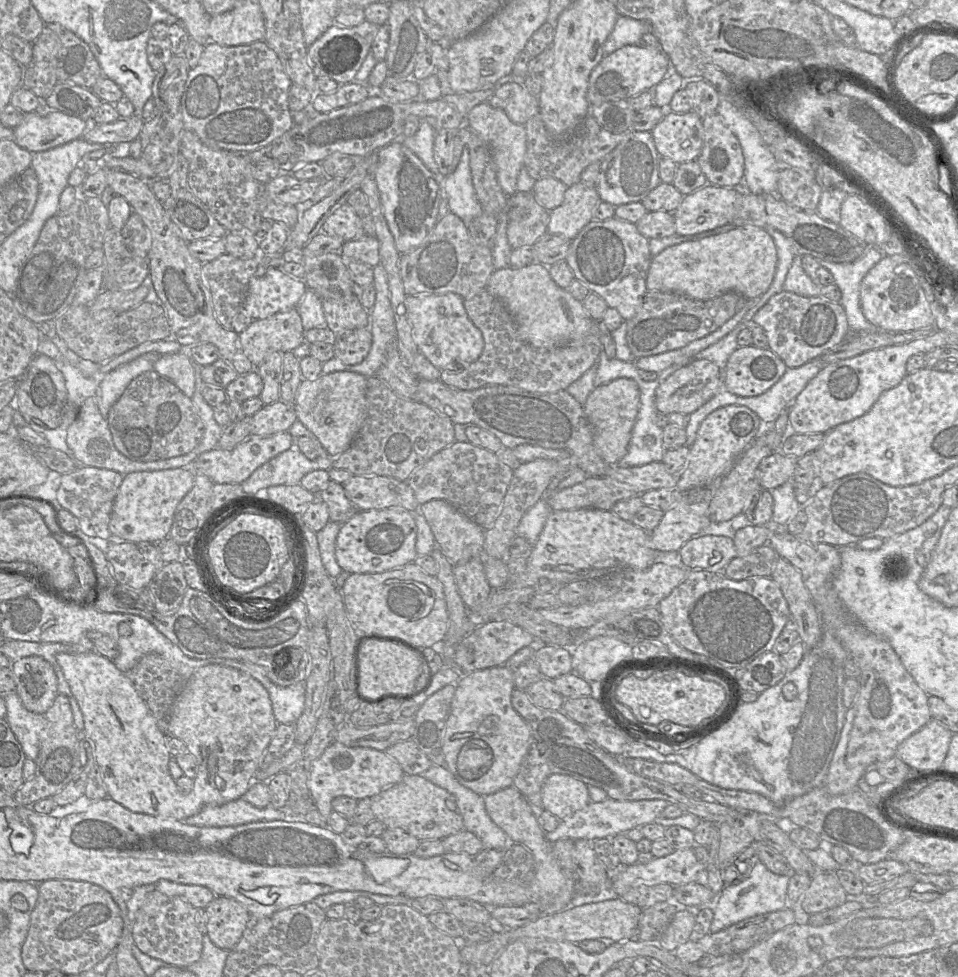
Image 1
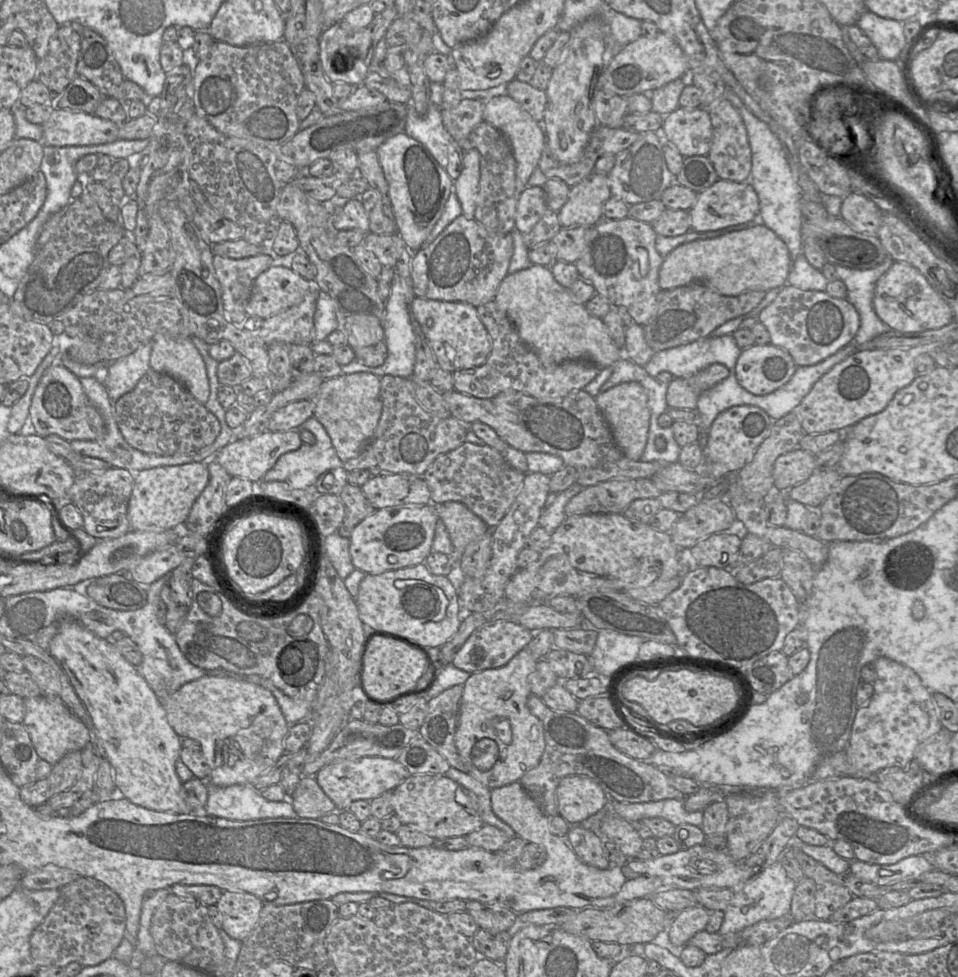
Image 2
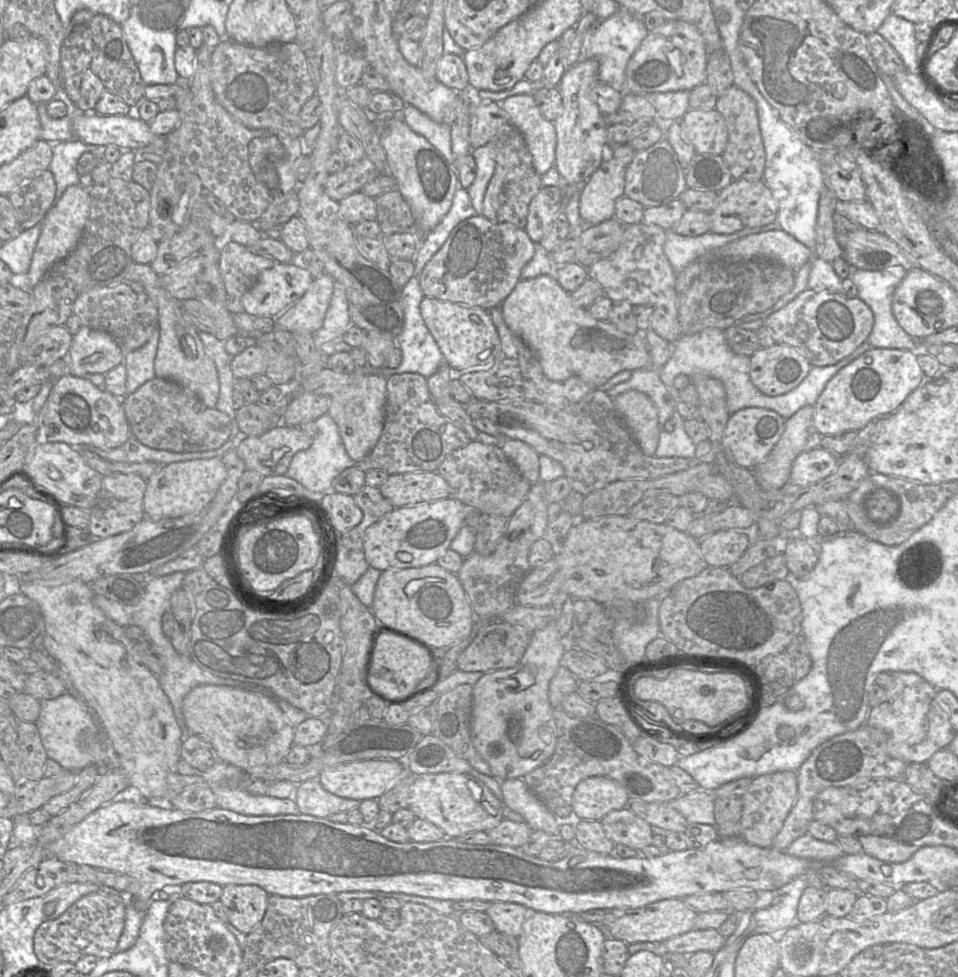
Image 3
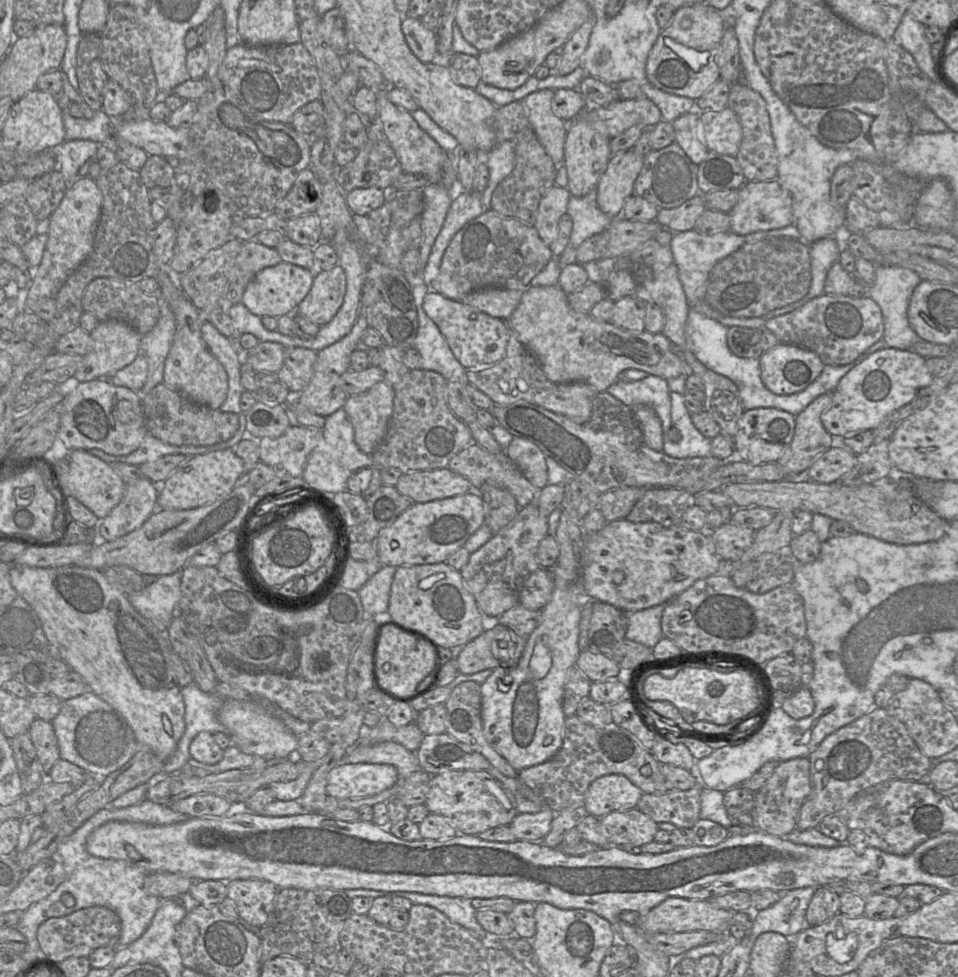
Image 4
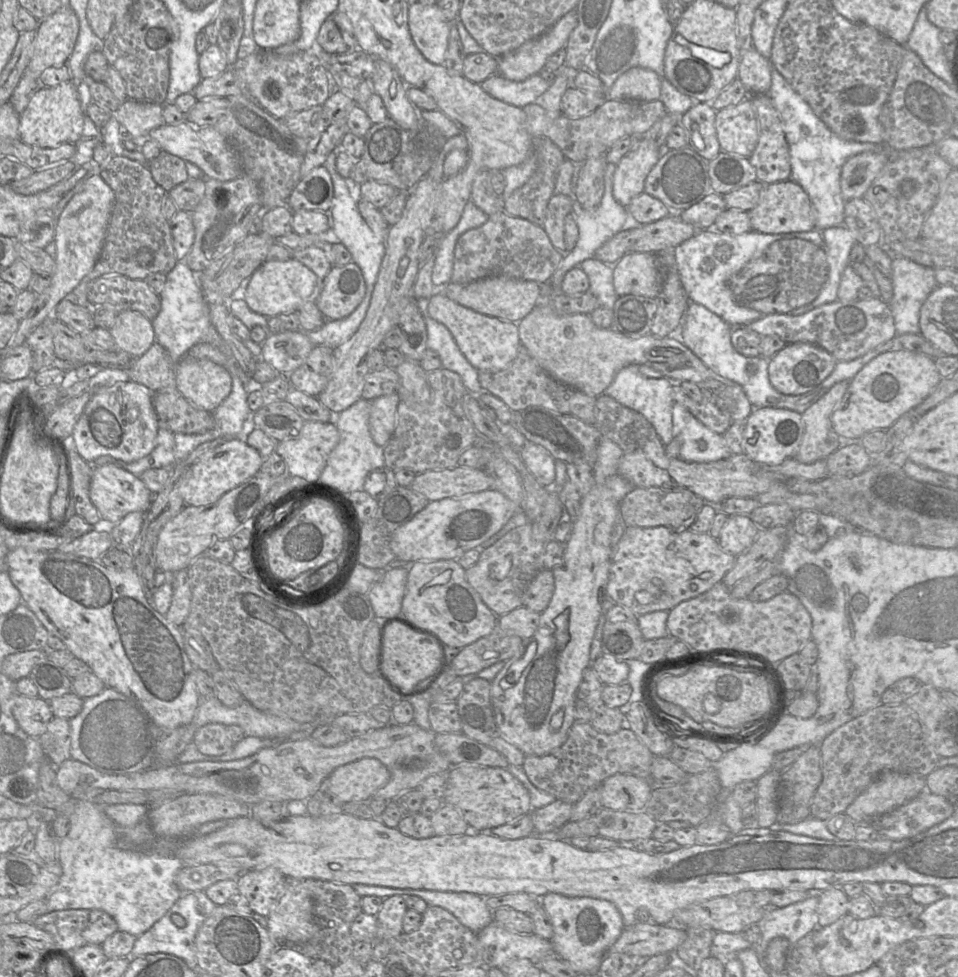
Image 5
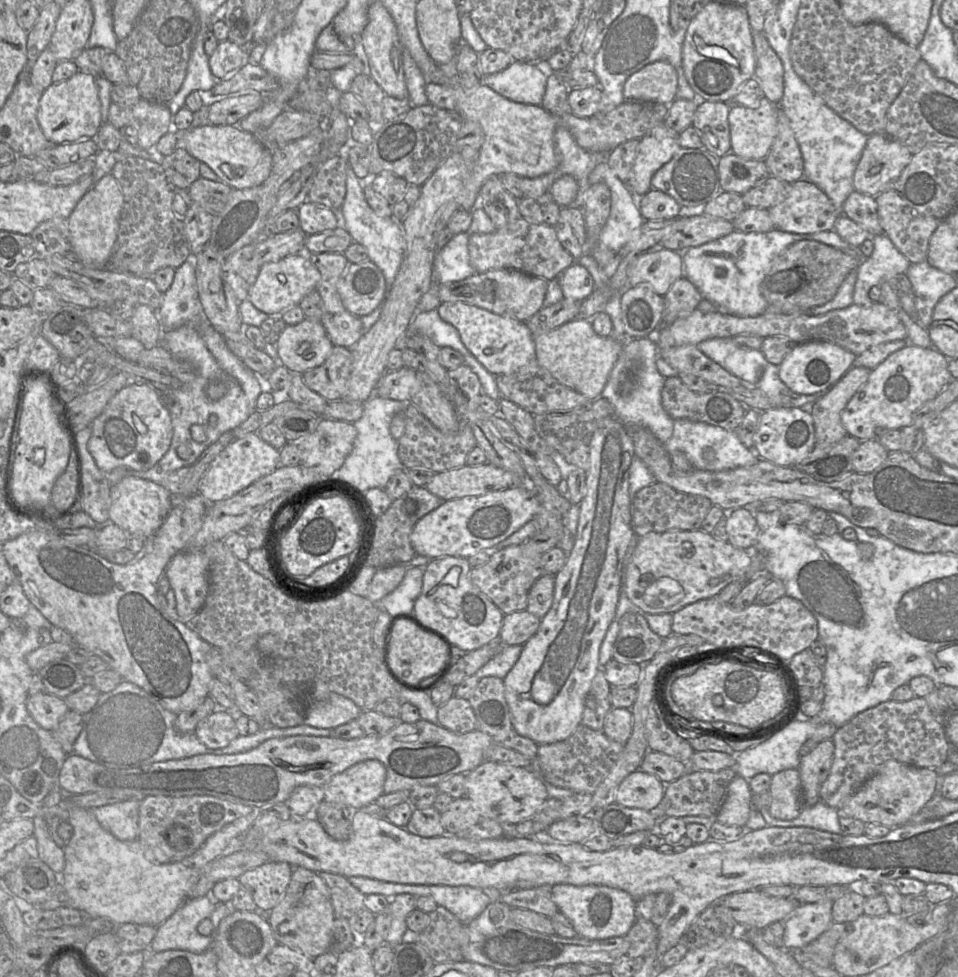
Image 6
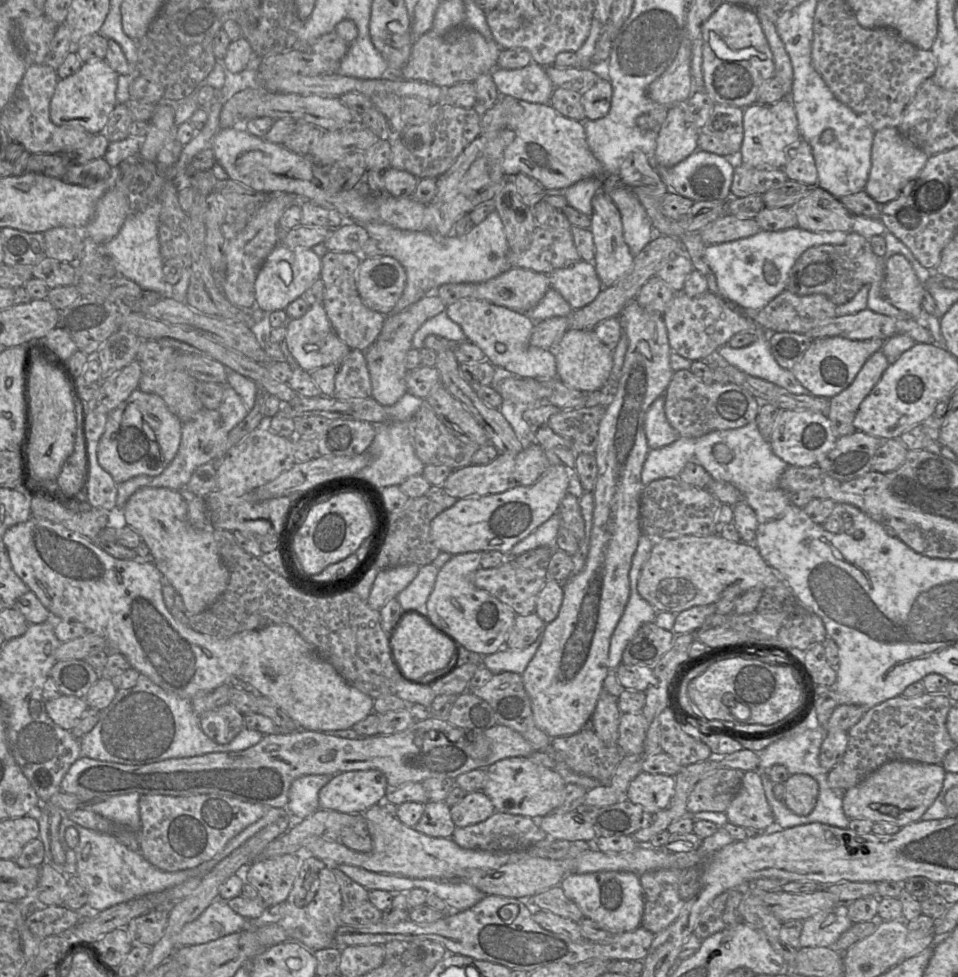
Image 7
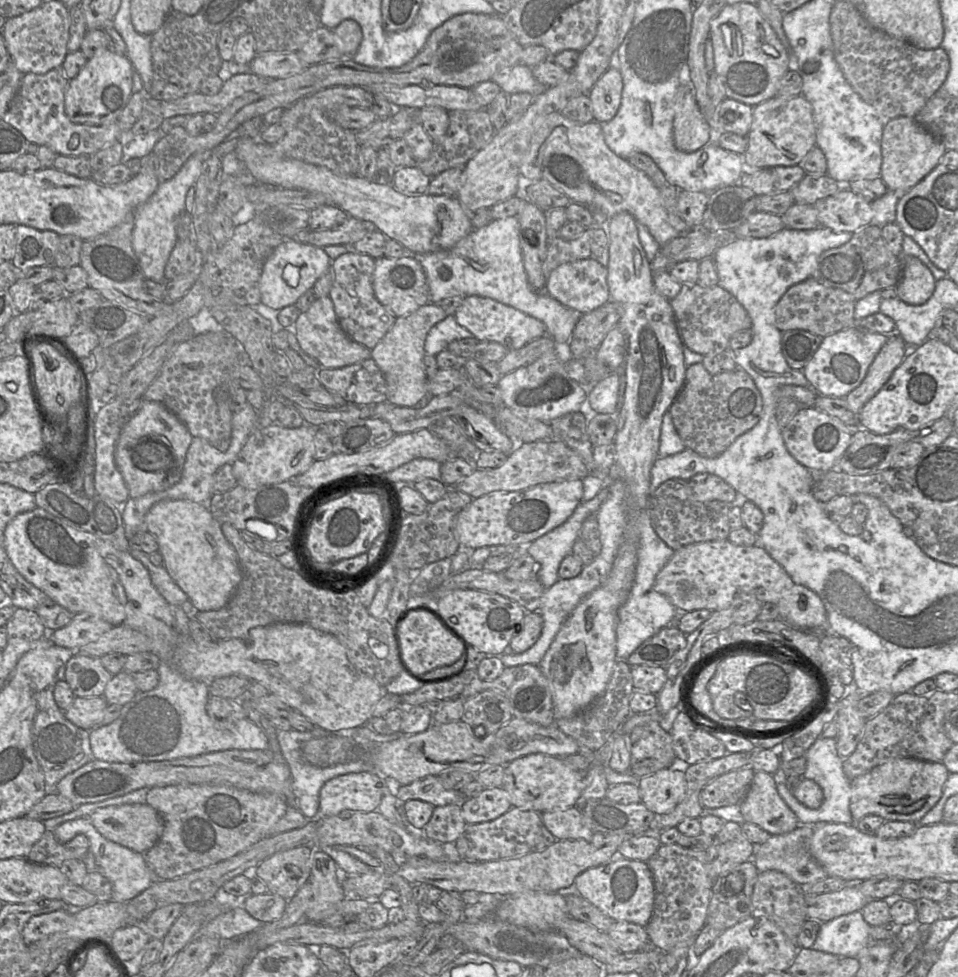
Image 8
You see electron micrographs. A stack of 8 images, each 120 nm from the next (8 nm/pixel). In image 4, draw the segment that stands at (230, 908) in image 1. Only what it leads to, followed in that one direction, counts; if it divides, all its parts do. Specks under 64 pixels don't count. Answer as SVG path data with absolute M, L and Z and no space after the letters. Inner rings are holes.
M260 879L232 880L226 885L227 897L235 903L239 919L261 928L269 919L279 888Z

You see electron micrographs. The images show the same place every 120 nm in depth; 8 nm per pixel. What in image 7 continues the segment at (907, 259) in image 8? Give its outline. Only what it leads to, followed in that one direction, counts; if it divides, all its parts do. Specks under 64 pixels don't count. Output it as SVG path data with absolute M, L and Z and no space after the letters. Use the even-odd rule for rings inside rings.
M896 254L885 261L882 287L885 289L886 299L894 307L914 320L919 317L926 289L903 255Z

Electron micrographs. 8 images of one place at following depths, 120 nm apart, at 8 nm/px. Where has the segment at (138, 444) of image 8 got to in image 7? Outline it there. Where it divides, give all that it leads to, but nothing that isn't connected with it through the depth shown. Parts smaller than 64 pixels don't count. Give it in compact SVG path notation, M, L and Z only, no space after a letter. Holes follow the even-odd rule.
M139 388L107 417L97 450L99 465L118 484L140 475L158 476L177 454L181 441L182 422L157 394Z

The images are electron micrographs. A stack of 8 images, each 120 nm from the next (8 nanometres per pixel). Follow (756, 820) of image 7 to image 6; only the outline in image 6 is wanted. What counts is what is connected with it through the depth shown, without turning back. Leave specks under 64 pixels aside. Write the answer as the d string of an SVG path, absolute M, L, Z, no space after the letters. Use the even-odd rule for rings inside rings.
M736 775L727 788L715 820L726 826L744 827L749 819L753 794L749 780Z

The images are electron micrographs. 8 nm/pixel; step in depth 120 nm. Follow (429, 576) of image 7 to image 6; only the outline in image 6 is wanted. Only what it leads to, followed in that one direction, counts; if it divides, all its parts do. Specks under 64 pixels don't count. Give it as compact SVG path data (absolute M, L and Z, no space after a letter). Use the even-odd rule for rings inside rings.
M409 567L400 585L376 604L391 617L414 612L415 602L422 592L424 572L425 567Z

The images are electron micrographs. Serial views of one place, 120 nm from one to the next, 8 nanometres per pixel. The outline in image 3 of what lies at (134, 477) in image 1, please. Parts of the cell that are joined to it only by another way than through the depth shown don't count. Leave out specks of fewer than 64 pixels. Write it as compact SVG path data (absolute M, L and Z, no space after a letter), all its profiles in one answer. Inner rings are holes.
M221 457L174 462L162 466L147 479L143 498L145 517L160 520L201 511L213 500L226 475Z

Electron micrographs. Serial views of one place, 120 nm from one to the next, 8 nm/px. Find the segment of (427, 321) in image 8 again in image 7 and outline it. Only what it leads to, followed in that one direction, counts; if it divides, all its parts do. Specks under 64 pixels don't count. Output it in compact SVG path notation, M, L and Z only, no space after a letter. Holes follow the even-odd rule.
M427 294L398 314L386 316L382 330L376 341L365 351L366 363L370 374L372 395L383 406L394 405L405 393L405 358L412 348L412 339L419 327L428 319L445 312L446 305L436 295Z

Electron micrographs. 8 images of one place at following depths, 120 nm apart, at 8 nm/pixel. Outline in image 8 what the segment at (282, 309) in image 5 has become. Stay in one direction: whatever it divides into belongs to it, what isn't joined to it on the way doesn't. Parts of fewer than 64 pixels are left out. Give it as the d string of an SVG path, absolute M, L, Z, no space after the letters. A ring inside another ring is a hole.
M283 240L266 260L259 282L261 303L273 308L283 309L294 305L315 282L331 268L331 259L322 248L291 240Z

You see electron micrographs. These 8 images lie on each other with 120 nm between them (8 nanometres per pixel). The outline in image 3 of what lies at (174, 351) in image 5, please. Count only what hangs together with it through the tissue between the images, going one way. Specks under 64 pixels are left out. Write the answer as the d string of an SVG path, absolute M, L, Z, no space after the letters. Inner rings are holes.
M157 327L149 340L140 348L127 352L123 363L126 367L126 394L135 392L147 381L156 377L154 361L157 354L160 331Z

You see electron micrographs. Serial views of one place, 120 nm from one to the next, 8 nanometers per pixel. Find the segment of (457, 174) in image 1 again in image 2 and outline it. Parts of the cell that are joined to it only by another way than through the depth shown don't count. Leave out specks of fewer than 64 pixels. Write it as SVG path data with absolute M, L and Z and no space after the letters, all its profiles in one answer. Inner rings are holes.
M476 149L465 151L463 169L453 183L453 191L461 204L462 215L474 219L480 179L480 154Z

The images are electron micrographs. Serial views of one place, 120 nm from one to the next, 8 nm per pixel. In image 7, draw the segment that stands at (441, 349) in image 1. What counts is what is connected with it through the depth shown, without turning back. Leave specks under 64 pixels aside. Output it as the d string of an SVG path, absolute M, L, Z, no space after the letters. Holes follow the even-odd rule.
M458 300L446 306L445 312L450 320L461 327L467 339L484 352L486 360L493 366L504 368L521 378L557 378L556 360L552 352L530 344L535 322L527 316L481 300Z

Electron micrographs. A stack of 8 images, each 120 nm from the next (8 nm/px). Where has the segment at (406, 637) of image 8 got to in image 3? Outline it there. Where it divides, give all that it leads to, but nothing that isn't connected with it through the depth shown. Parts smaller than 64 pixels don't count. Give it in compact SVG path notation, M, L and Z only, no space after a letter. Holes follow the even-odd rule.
M383 633L378 637L366 682L383 697L404 697L426 675L429 664L429 655L424 648L392 633Z

